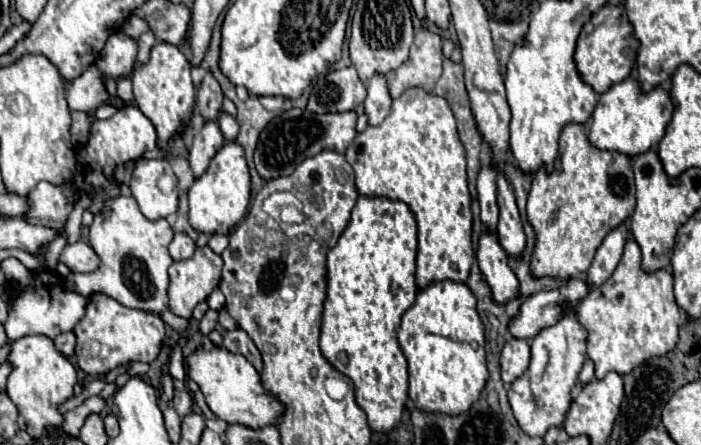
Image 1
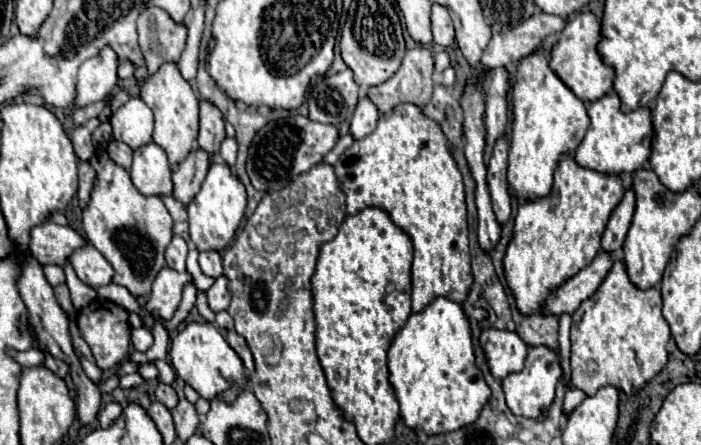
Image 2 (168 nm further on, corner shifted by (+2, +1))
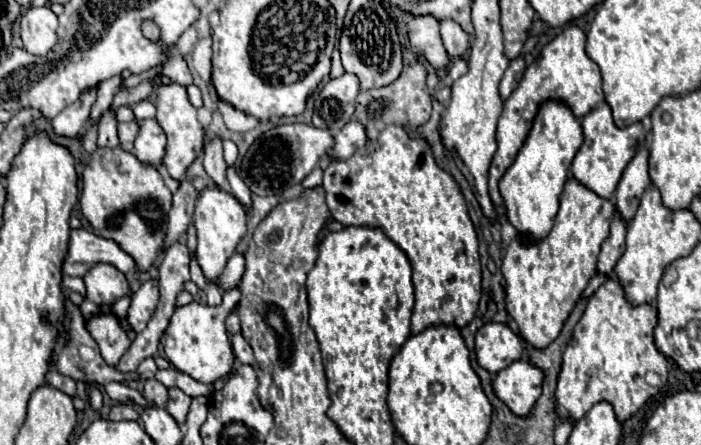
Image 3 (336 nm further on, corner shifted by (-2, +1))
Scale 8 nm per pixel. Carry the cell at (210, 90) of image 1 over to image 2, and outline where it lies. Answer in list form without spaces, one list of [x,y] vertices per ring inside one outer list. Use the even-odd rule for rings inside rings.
[[[200,102],[200,134],[198,144],[208,152],[208,156],[216,158],[220,152],[220,144],[226,138],[224,134],[224,118],[216,106],[210,102]]]

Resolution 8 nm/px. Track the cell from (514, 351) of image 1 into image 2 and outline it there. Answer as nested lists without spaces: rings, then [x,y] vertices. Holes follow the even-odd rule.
[[[488,328],[488,332],[480,334],[480,346],[486,354],[486,364],[492,376],[502,380],[504,376],[524,368],[528,346],[516,332]]]

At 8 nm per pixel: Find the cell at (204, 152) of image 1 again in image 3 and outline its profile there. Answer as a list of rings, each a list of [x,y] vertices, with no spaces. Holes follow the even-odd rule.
[[[182,180],[180,188],[174,192],[174,204],[170,210],[170,220],[168,220],[168,234],[166,234],[166,246],[172,240],[178,240],[188,224],[192,222],[192,214],[194,214],[194,204],[198,198],[198,190],[194,186],[192,180]]]

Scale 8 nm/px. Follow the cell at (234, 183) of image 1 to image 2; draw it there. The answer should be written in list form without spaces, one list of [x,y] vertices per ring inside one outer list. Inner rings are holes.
[[[214,162],[208,170],[208,176],[196,194],[196,198],[188,206],[188,224],[190,224],[190,238],[194,240],[200,252],[222,252],[234,238],[246,210],[246,190],[234,172],[224,162]]]

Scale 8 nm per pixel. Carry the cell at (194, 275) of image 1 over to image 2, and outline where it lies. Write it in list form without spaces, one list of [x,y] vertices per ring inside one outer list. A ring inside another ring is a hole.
[[[162,268],[152,284],[152,292],[144,304],[144,310],[162,320],[170,320],[182,300],[182,286],[190,280],[192,276],[188,272]]]

